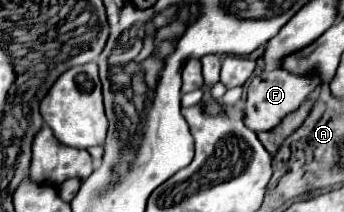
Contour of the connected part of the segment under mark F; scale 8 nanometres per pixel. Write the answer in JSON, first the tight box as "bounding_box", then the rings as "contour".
{"bounding_box":[243,68,319,132],"contour":[[[285,68],[275,70],[263,70],[263,74],[255,76],[247,88],[247,98],[245,98],[245,116],[243,122],[255,132],[269,132],[275,126],[281,124],[281,120],[297,110],[303,100],[317,88],[319,80],[315,76],[293,76]]]}

